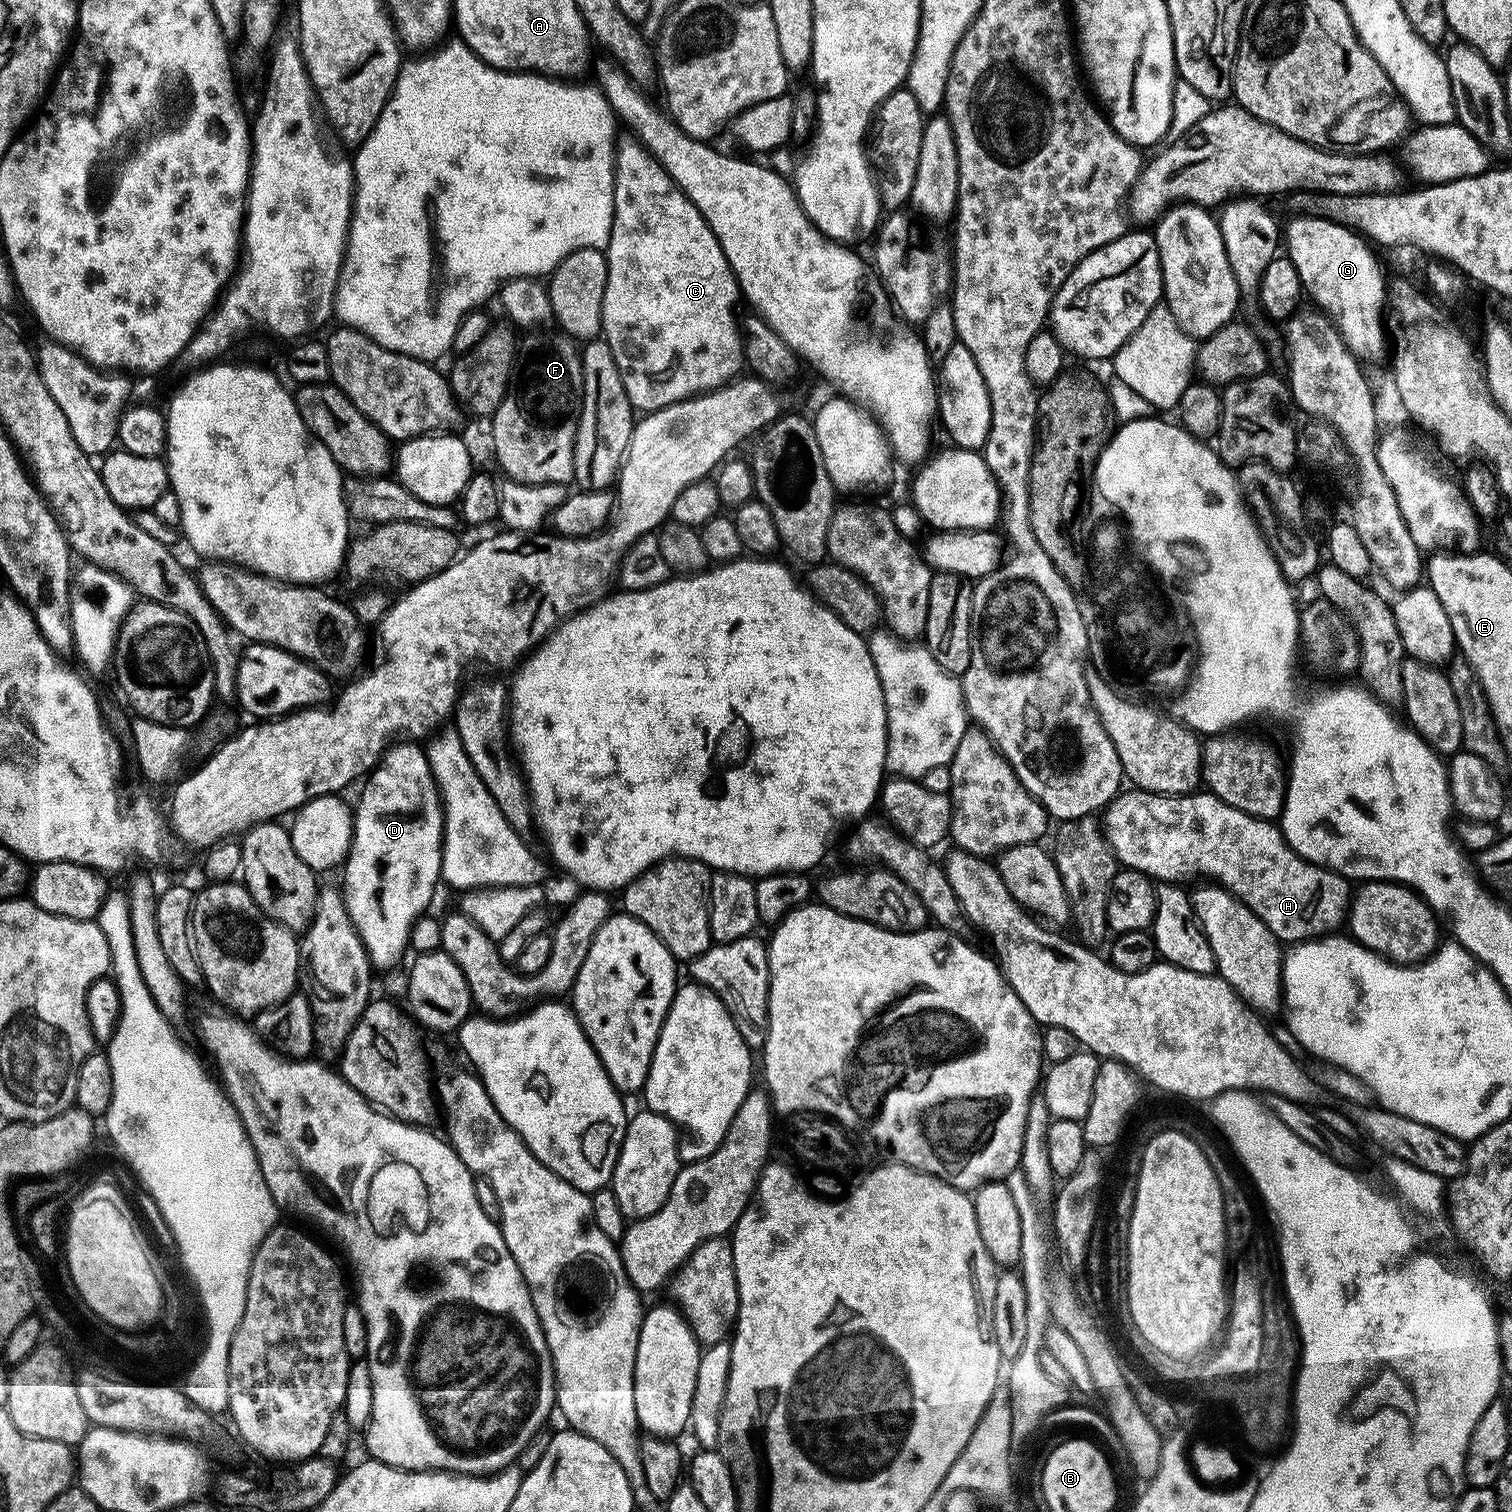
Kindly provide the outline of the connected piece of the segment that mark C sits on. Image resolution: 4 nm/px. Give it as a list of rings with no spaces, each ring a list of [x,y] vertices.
[[[636,138],[622,140],[614,148],[616,181],[614,182],[614,206],[612,207],[612,233],[606,245],[608,277],[602,302],[602,318],[604,319],[602,336],[608,341],[610,350],[614,354],[614,362],[618,366],[624,389],[633,409],[640,411],[641,408],[641,413],[647,414],[676,404],[679,400],[687,400],[701,390],[715,390],[741,375],[740,367],[743,369],[746,364],[744,359],[745,337],[742,335],[742,324],[736,321],[736,303],[741,303],[742,293],[718,238],[710,230],[710,226],[704,221],[702,214],[694,206],[694,202],[690,202],[687,194],[672,181],[668,171],[657,162],[640,140]]]

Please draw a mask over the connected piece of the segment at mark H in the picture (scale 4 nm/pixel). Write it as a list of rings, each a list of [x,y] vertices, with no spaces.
[[[1143,790],[1121,791],[1113,800],[1108,803],[1108,807],[1103,809],[1102,833],[1112,852],[1116,855],[1117,861],[1124,868],[1133,868],[1136,872],[1144,872],[1151,876],[1156,882],[1185,882],[1192,880],[1201,872],[1205,876],[1205,881],[1215,882],[1227,892],[1231,892],[1236,899],[1240,900],[1253,912],[1258,919],[1276,935],[1277,940],[1281,942],[1307,942],[1309,940],[1319,940],[1326,936],[1331,936],[1337,931],[1340,923],[1345,923],[1346,917],[1350,912],[1350,887],[1349,881],[1341,876],[1339,872],[1333,872],[1330,868],[1322,868],[1319,864],[1312,864],[1309,860],[1303,860],[1301,856],[1293,849],[1289,848],[1284,840],[1284,833],[1271,820],[1259,820],[1257,816],[1246,814],[1226,802],[1222,802],[1217,796],[1213,796],[1207,790],[1197,790],[1191,794],[1183,796],[1162,796],[1159,792],[1146,792]]]

